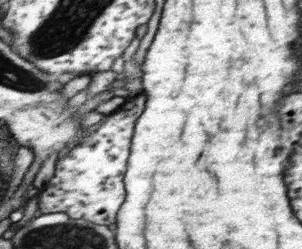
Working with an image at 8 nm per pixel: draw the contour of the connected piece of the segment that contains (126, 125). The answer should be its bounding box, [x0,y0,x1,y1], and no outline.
[37,91,146,226]

